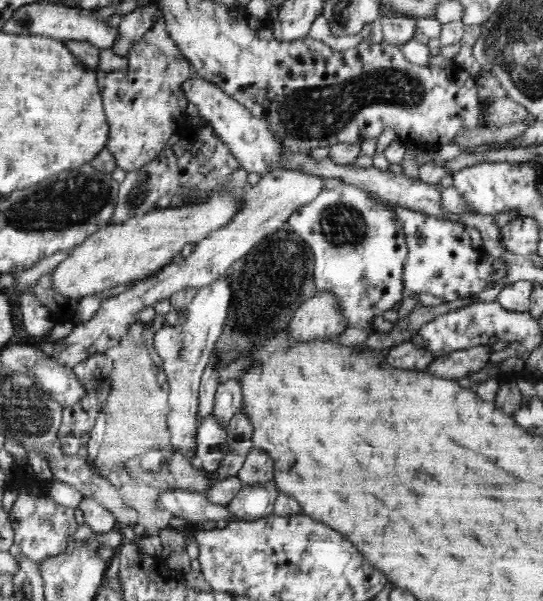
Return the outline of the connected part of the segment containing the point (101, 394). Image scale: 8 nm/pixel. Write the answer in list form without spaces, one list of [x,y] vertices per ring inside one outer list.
[[[107,352],[94,353],[72,367],[77,379],[82,383],[83,393],[72,404],[62,408],[62,418],[56,433],[56,437],[67,435],[80,438],[83,433],[93,431],[99,413],[107,407],[107,399],[111,393],[111,371],[113,371],[113,358]]]

